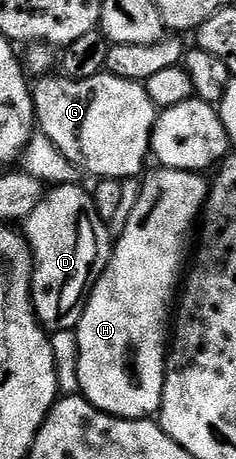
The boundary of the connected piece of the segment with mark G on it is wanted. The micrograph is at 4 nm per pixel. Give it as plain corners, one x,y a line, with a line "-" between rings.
107,71
83,81
73,81
64,75
53,76
46,75
32,86
33,116
39,132
47,135
47,139
51,139
51,143
55,143
55,147
59,147
59,151
63,151
63,155
67,155
69,162
82,174
90,173
93,179
140,178
145,160
148,162
151,157
149,144
159,112
151,103
144,84
119,79

